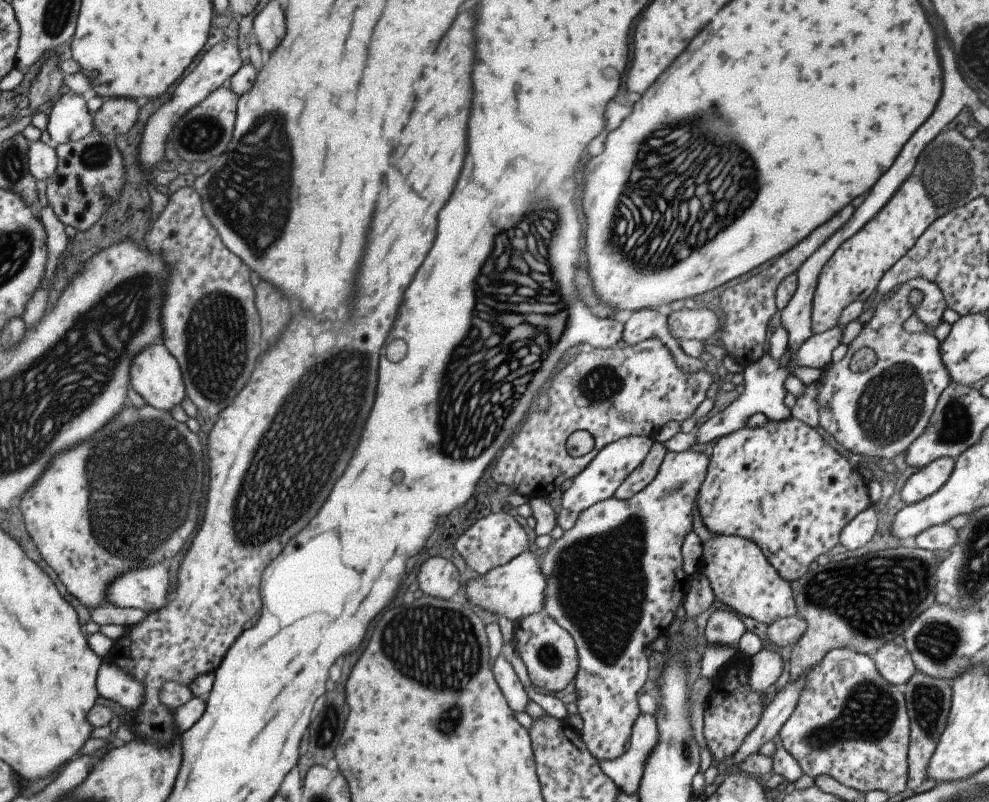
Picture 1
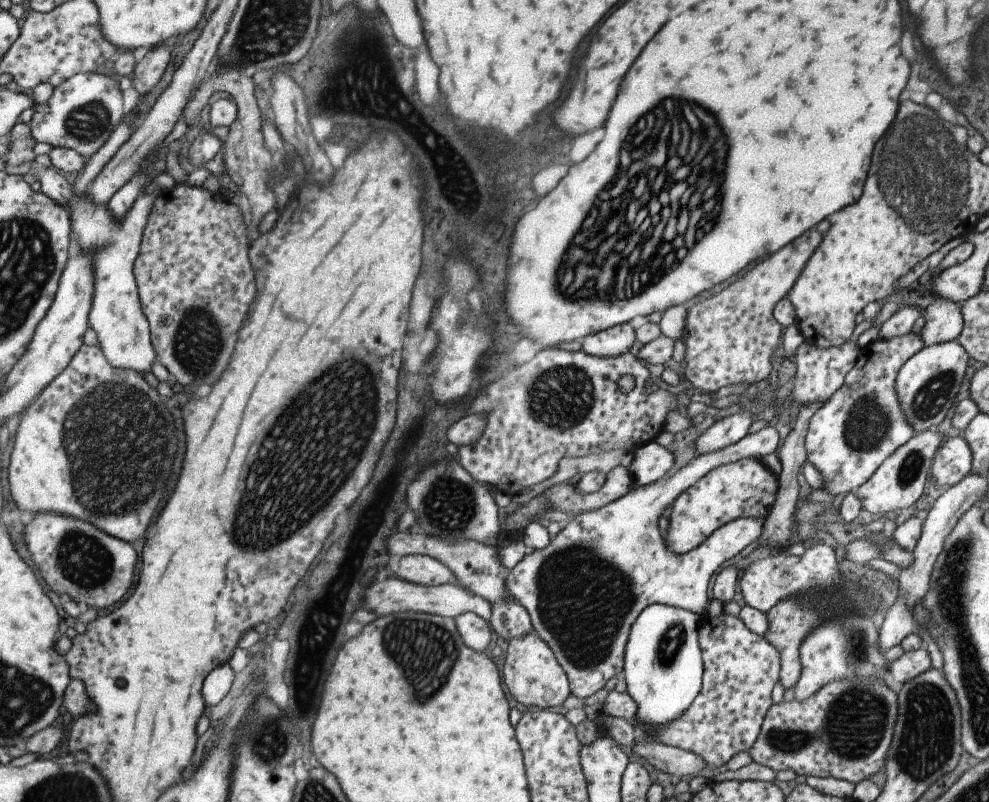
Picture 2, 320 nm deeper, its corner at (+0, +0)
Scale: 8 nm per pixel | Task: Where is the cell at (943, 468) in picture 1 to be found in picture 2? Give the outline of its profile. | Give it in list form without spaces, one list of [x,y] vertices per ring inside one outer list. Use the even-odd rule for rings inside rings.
[[[961,434],[948,437],[936,450],[930,468],[934,485],[940,491],[957,484],[970,472],[972,454]]]

